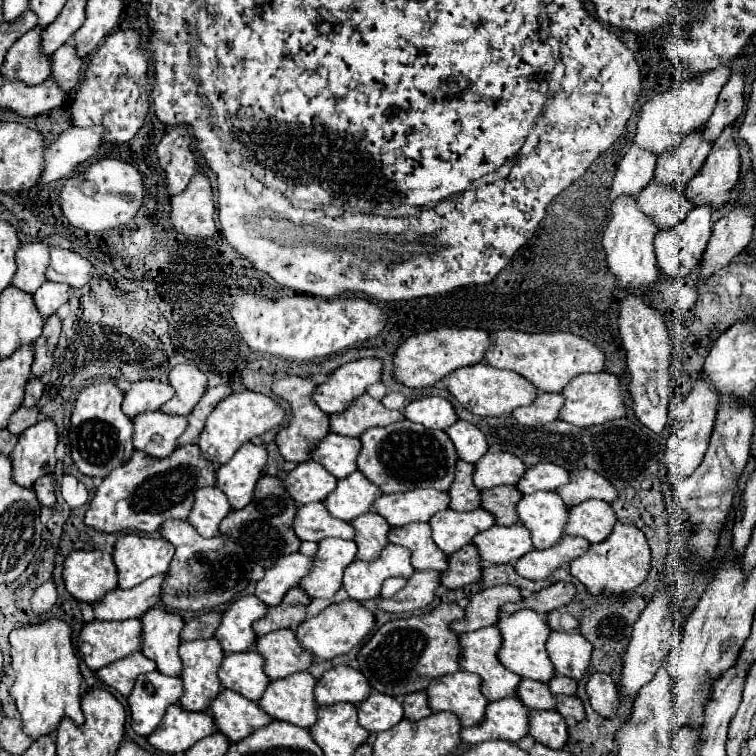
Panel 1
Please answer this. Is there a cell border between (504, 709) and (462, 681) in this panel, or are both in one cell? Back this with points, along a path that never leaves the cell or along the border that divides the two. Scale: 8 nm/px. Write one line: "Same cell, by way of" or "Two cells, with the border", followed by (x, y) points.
Two cells, with the border (463, 728), (475, 727), (476, 725), (479, 725), (484, 720), (487, 706), (491, 702)

